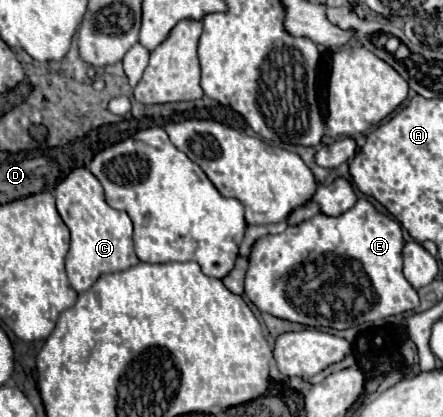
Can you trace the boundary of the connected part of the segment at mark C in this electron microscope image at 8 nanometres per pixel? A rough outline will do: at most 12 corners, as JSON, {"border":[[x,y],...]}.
{"border":[[88,168],[52,190],[78,294],[140,262],[130,216]]}

